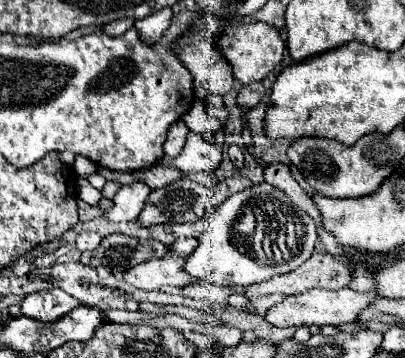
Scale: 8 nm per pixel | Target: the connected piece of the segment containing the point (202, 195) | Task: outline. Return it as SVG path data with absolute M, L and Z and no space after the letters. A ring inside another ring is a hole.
M190 178L176 180L164 188L152 190L138 216L138 224L154 226L166 222L198 222L206 216L210 190Z

